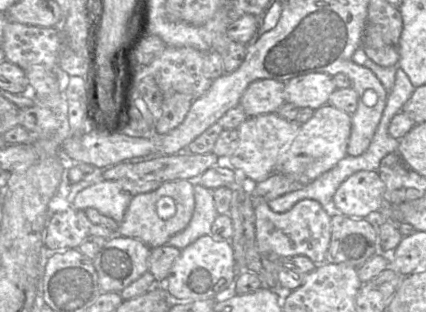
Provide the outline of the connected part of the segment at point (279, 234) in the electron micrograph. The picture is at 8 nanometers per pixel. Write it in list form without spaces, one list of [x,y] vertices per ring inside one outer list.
[[[302,199],[284,213],[276,213],[268,202],[260,202],[254,207],[256,245],[266,256],[303,255],[315,264],[326,262],[331,239],[332,212],[331,208],[323,208],[313,199]]]

